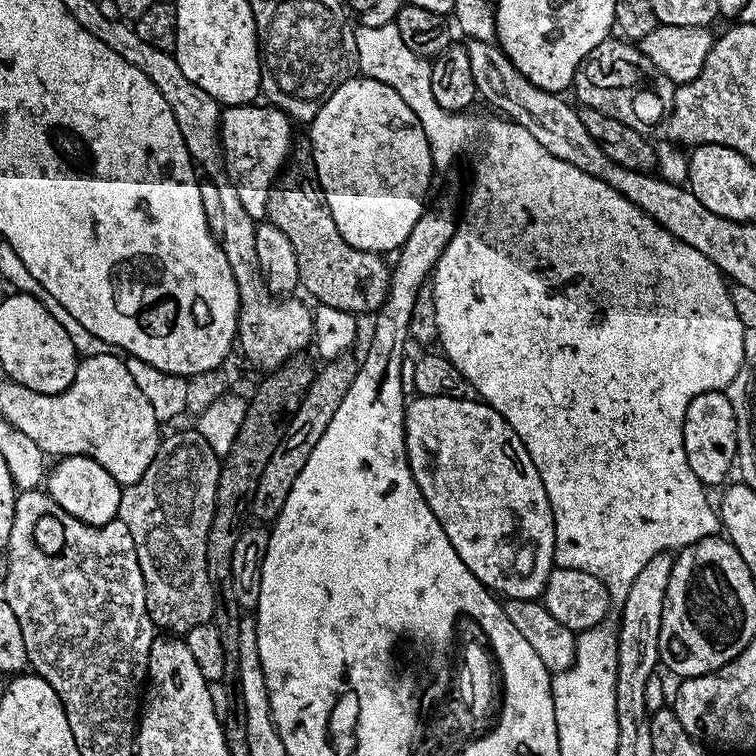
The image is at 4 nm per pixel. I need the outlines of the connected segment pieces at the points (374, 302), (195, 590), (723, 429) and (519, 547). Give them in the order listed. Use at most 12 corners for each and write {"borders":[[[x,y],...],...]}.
{"borders":[[[311,150],[292,180],[308,200],[272,200],[300,288],[317,305],[374,314],[390,264],[338,234]],[[161,439],[120,494],[157,629],[212,623],[221,457]],[[727,391],[686,406],[684,445],[705,486],[733,471],[738,430]],[[476,398],[404,409],[414,482],[484,587],[540,600],[554,518]]]}

